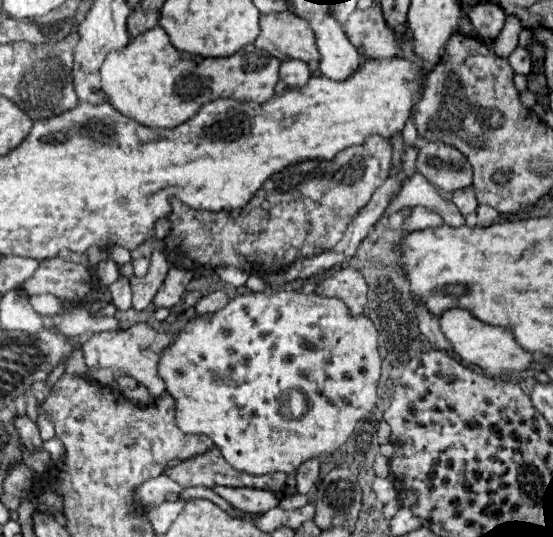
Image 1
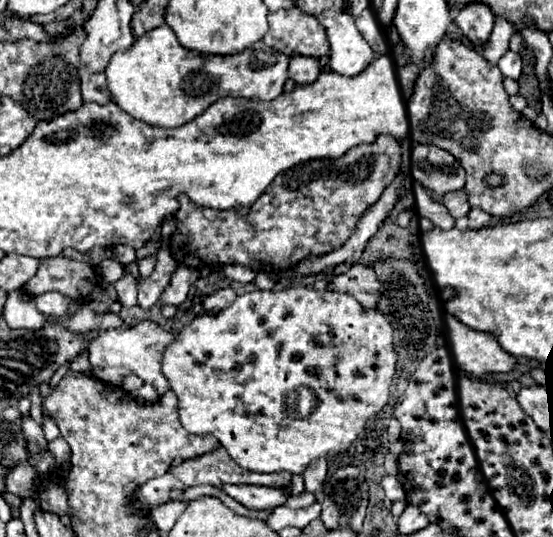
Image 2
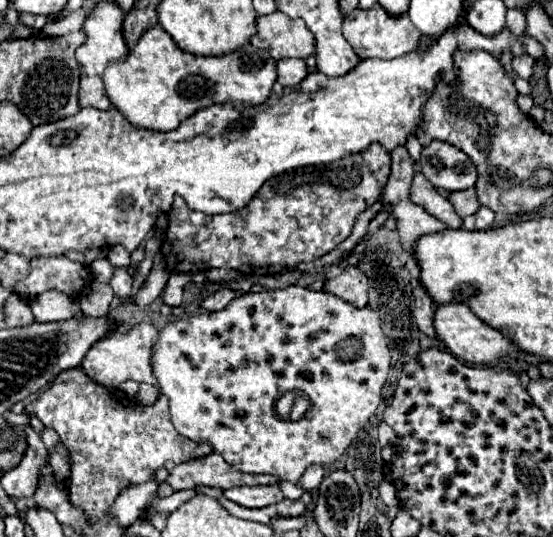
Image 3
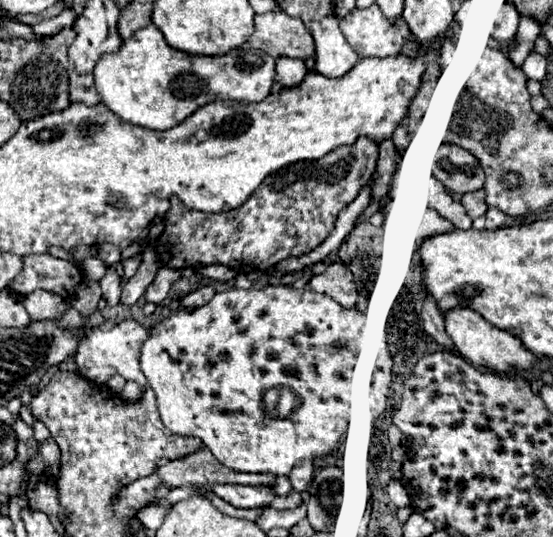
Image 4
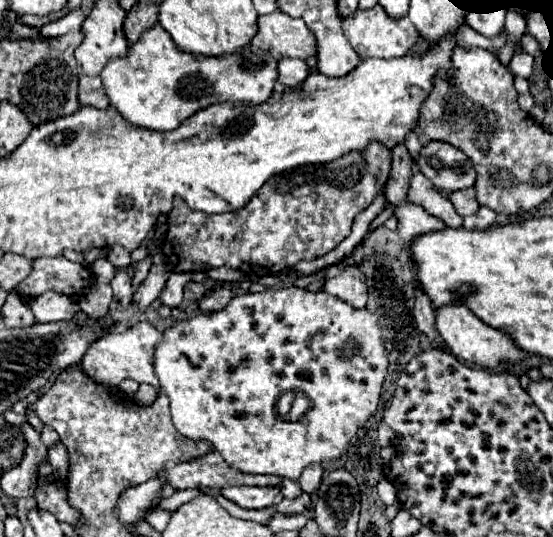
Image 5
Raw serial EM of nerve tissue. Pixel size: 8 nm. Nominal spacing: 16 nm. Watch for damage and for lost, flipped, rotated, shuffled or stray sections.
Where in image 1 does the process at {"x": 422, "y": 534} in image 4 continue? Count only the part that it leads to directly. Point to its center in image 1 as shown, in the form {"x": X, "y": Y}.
{"x": 404, "y": 522}

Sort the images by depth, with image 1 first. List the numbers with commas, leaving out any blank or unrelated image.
1, 2, 4, 5, 3

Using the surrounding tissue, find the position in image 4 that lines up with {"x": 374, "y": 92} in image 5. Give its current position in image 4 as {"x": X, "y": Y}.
{"x": 368, "y": 91}

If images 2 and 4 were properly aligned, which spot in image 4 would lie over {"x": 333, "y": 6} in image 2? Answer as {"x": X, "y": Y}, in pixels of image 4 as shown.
{"x": 319, "y": 9}

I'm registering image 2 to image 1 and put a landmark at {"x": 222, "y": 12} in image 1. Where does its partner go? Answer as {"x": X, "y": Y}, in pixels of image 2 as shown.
{"x": 230, "y": 10}

